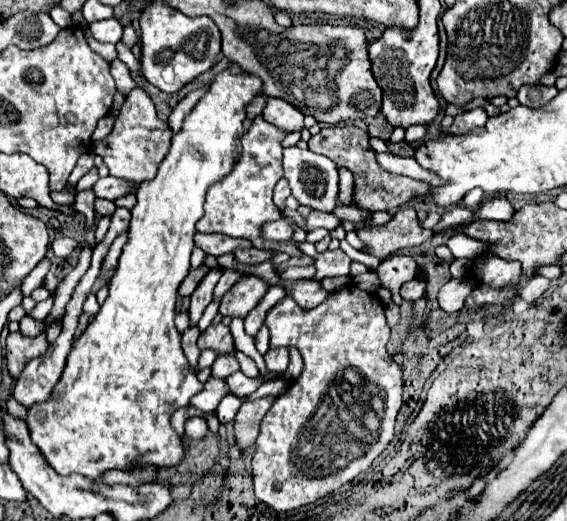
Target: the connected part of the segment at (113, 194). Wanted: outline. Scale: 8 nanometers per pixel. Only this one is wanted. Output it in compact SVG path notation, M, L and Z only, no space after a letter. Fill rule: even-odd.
M106 176L106 178L100 178L92 190L98 198L108 198L108 200L116 200L128 192L132 192L134 184L124 180L124 178L114 178L114 176Z

